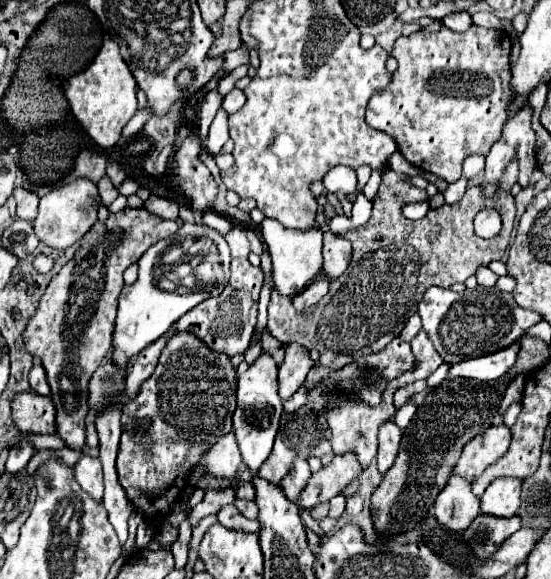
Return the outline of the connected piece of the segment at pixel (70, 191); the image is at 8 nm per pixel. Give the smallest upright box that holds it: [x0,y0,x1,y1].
[34,180,100,250]

